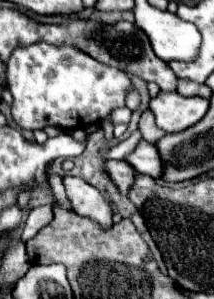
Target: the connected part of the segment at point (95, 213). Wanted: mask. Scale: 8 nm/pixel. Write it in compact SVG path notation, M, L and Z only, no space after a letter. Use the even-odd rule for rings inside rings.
M64 175L64 187L66 187L66 195L70 197L72 209L78 215L96 221L102 229L110 229L110 225L114 225L112 207L96 187L72 175Z

